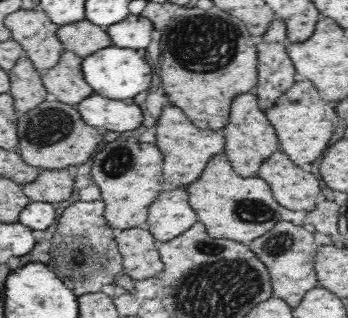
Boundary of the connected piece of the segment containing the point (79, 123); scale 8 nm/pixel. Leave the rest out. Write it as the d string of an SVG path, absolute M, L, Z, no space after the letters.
M59 100L43 101L37 107L18 113L18 155L30 166L38 169L65 169L69 165L84 164L102 143L103 131L87 125L79 111Z

